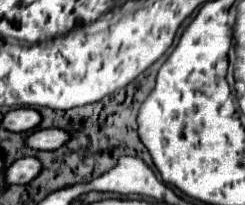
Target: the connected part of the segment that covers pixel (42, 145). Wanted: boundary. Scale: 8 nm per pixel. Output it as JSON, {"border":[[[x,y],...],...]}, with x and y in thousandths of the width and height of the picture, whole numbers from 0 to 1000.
{"border":[[[212,620],[212,629],[155,629],[147,649],[131,649],[106,688],[106,707],[139,717],[139,727],[188,727],[188,737],[212,737],[212,727],[237,727],[253,717],[261,698],[278,698],[278,639],[261,629],[237,629],[237,620]]]}

